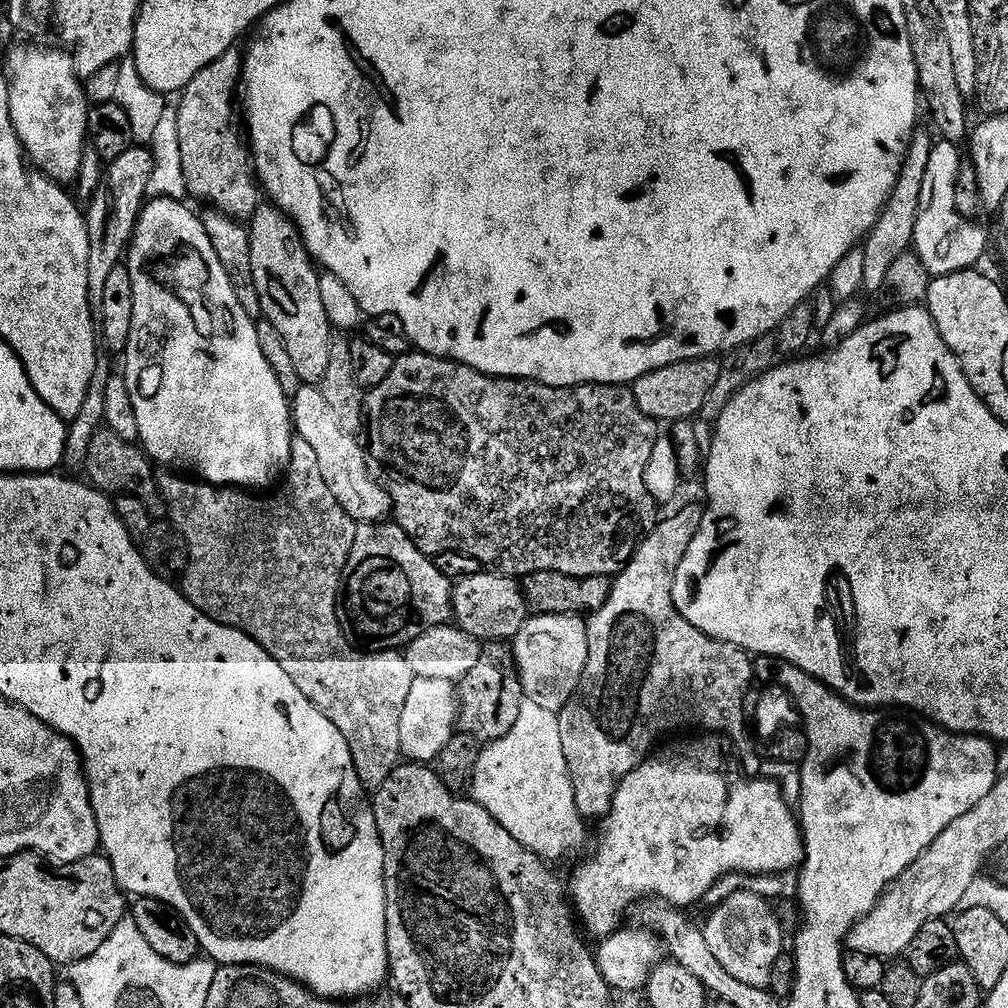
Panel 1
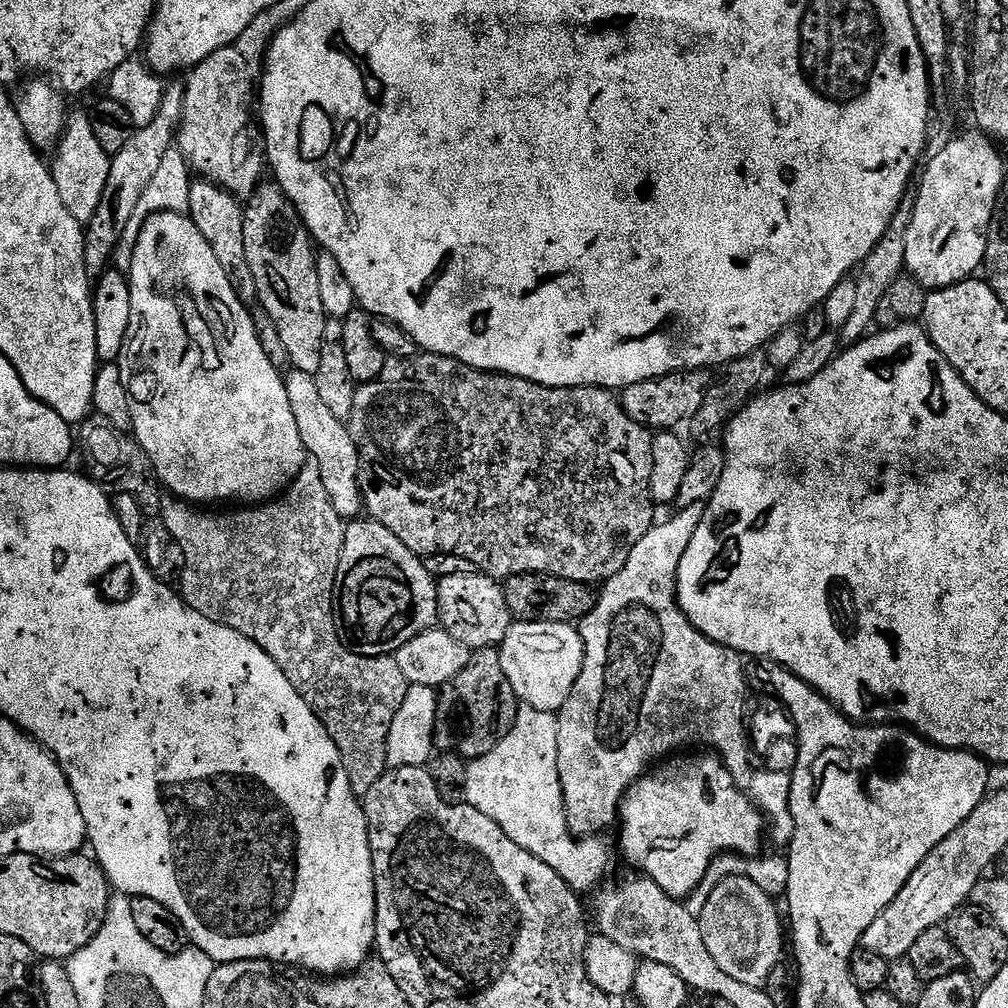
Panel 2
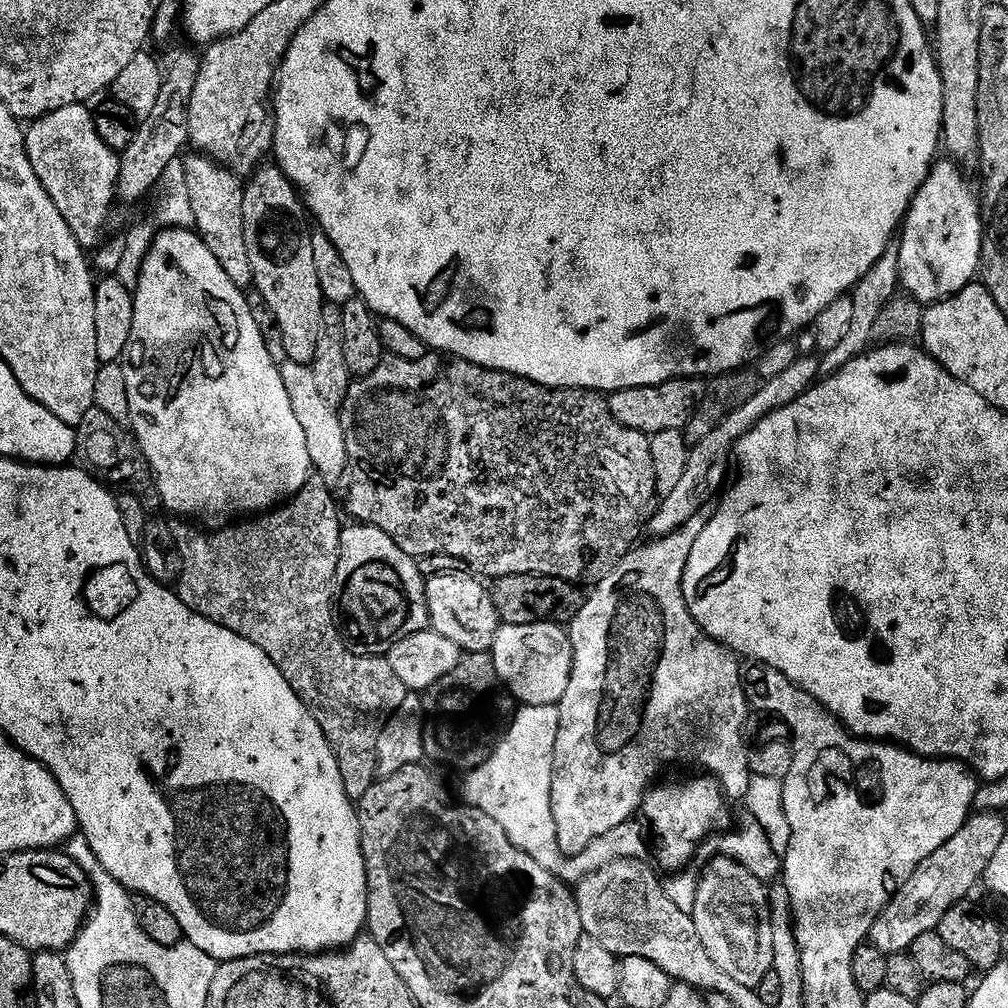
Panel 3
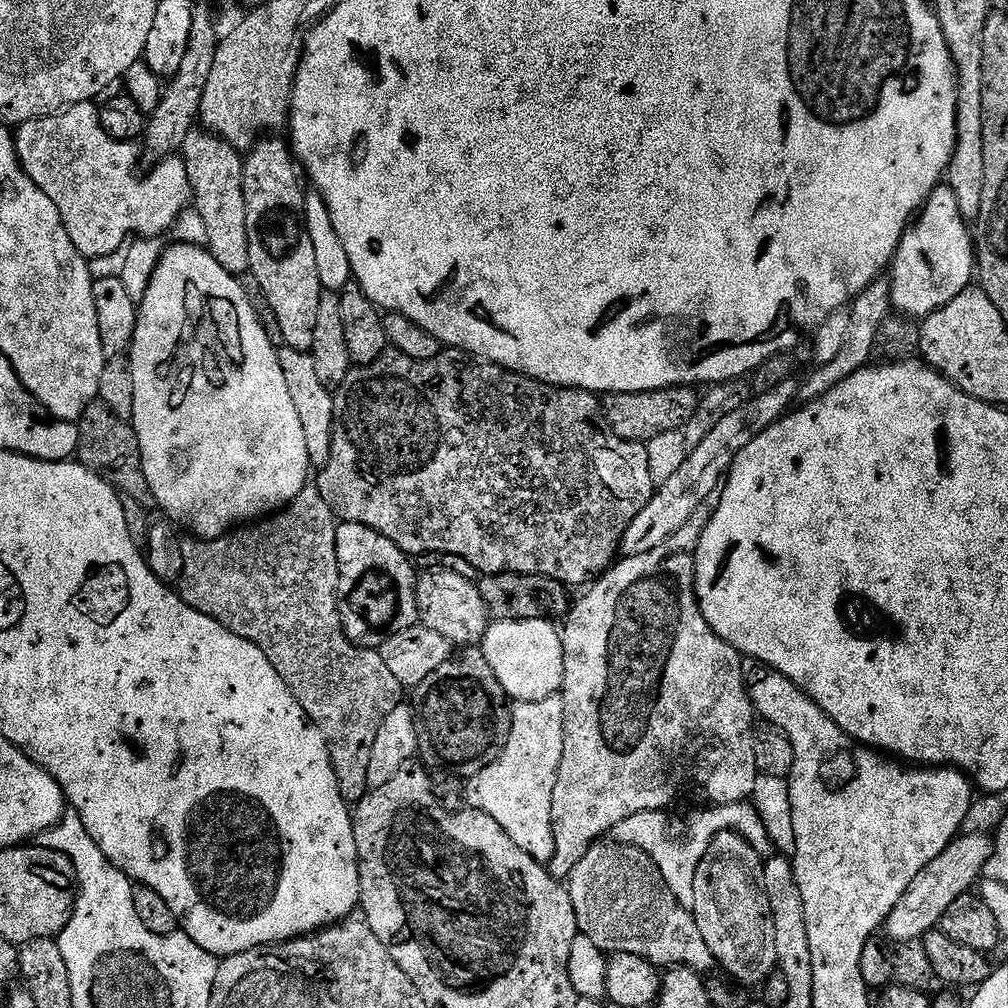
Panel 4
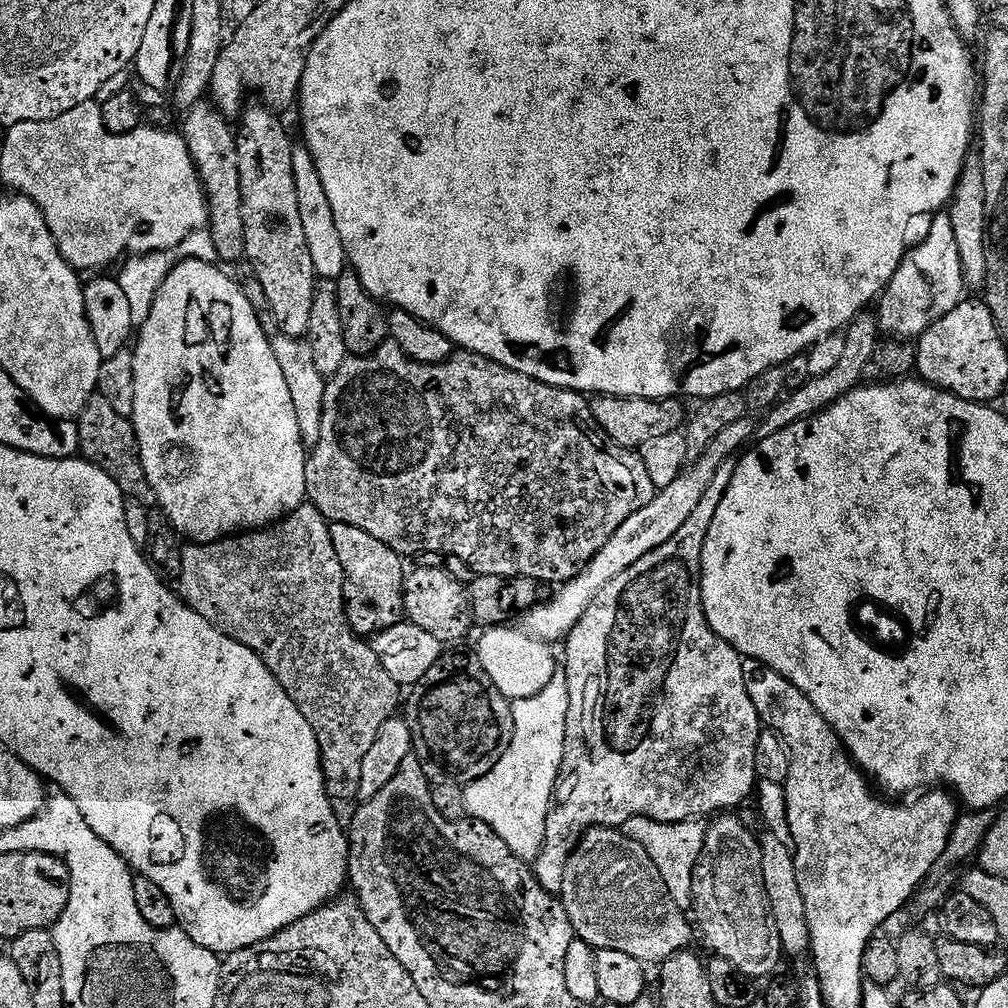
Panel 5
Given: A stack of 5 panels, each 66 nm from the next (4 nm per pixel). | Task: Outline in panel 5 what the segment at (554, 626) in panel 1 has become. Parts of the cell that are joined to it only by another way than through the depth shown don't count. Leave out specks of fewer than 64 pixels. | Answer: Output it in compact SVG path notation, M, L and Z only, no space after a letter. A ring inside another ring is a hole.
M512 627L483 629L479 633L480 645L475 645L474 651L480 657L482 670L490 674L490 682L498 686L498 690L507 700L515 702L530 698L546 688L550 678L558 670L558 656L557 653L556 656L552 653L553 645L549 641L531 636L523 627Z

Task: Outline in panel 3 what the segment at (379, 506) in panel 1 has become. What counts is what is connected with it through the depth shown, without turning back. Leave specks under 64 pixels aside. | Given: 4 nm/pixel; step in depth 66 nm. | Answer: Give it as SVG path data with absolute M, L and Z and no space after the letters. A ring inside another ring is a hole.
M289 360L283 361L280 373L297 421L301 423L302 430L305 431L306 448L310 453L313 467L328 487L335 487L335 483L339 478L341 480L348 468L345 432L342 430L339 411L332 408L319 393L313 370L309 365L294 363Z

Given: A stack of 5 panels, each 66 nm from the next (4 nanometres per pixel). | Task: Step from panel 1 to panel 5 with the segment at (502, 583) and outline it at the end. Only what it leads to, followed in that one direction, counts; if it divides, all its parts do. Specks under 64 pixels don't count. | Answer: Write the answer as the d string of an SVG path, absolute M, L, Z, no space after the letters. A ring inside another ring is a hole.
M419 567L413 572L411 569L404 578L404 615L407 623L418 626L418 630L426 630L426 634L434 634L441 645L455 645L452 644L455 640L462 639L474 628L467 587L447 567Z

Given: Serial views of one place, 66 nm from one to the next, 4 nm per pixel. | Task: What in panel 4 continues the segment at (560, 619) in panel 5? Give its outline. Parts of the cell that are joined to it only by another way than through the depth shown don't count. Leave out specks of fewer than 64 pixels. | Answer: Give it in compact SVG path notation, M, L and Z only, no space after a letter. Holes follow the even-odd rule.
M792 378L783 380L768 392L753 395L745 404L738 406L738 410L726 414L726 418L722 418L722 422L718 422L718 426L714 426L714 430L710 430L710 434L706 434L706 438L702 438L702 442L698 442L698 446L689 451L686 462L682 462L682 467L653 491L650 502L624 531L619 551L624 556L641 556L653 552L678 530L682 530L682 526L690 522L694 510L698 510L698 506L713 499L714 493L727 477L728 469L735 462L737 454L750 442L754 442L754 438L762 434L762 430L770 427L797 403L800 384L794 381L795 379ZM712 491L714 491L713 496Z

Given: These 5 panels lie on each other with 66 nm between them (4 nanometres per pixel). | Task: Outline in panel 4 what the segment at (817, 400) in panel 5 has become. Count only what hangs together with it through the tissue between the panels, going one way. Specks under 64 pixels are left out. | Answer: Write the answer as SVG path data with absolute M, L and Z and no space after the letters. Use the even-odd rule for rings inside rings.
M887 279L876 280L869 288L862 290L862 294L855 296L848 308L850 335L846 338L838 358L813 367L808 372L813 371L809 374L808 381L800 384L799 399L804 402L817 400L822 394L834 390L834 386L838 386L838 382L844 382L846 378L850 378L850 374L854 374L859 368L869 367L870 361L873 359L872 347L874 338L878 335L878 326L882 326L882 322L888 319L892 311L892 285Z

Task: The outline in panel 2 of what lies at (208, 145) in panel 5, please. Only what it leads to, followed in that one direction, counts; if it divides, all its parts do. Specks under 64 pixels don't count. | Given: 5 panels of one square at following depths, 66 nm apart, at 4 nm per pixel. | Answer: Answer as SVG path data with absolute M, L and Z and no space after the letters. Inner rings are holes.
M200 178L190 186L190 206L187 215L192 217L194 226L202 230L202 238L210 242L210 250L218 257L222 270L226 270L226 278L234 286L238 298L246 305L257 303L256 283L254 274L250 270L250 262L246 258L246 234L244 233L244 204L231 196L225 188Z

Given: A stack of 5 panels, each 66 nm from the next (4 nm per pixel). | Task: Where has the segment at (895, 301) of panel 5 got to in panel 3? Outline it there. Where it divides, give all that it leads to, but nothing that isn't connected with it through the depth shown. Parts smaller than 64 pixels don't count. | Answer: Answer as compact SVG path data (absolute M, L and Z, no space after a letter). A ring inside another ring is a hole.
M948 158L937 159L926 182L912 199L912 207L904 218L902 231L898 236L900 250L900 288L913 300L925 306L958 294L967 284L977 279L980 270L980 251L984 241L982 200L968 185L966 177L960 173L961 165Z

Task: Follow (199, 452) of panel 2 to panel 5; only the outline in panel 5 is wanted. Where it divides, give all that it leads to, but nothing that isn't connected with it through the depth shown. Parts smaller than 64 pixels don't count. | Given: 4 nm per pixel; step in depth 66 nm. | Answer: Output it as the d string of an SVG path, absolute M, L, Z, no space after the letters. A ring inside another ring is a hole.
M181 260L172 267L170 274L162 282L150 310L150 318L139 325L134 340L134 410L130 417L136 437L140 443L140 461L146 470L146 478L156 495L155 503L168 515L167 523L185 541L193 544L213 544L225 536L243 534L249 530L266 528L305 503L306 486L306 447L300 440L297 415L291 402L285 375L274 356L272 341L262 330L261 317L256 316L256 308L248 301L248 296L216 264L201 260Z

